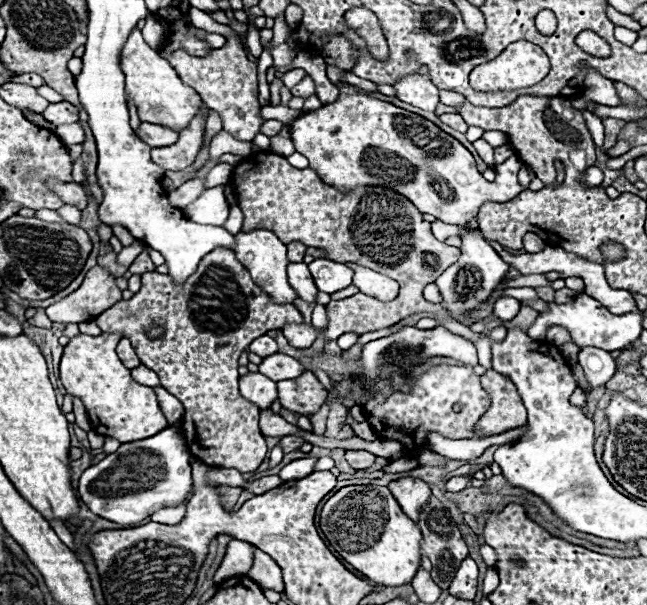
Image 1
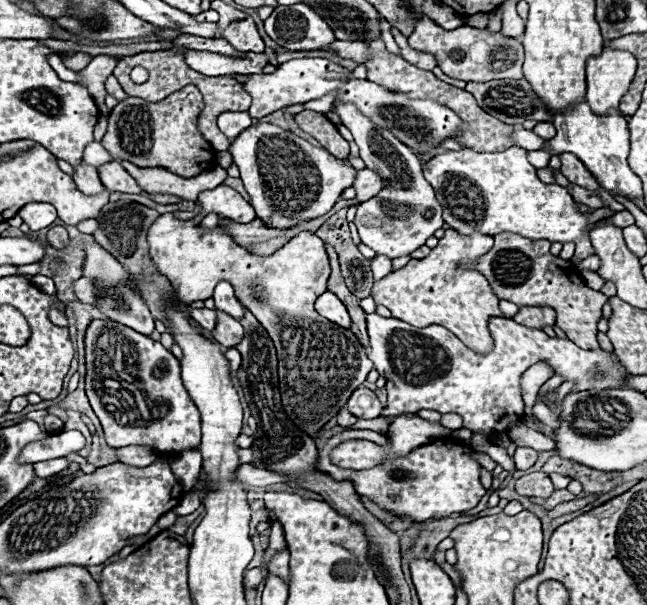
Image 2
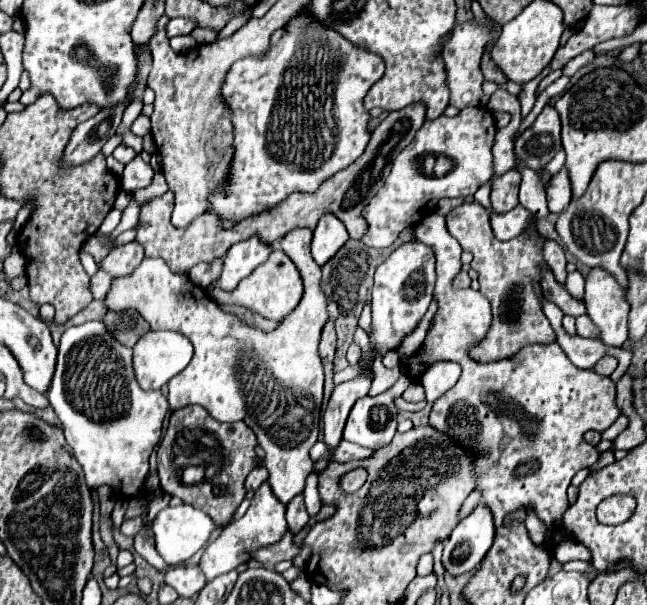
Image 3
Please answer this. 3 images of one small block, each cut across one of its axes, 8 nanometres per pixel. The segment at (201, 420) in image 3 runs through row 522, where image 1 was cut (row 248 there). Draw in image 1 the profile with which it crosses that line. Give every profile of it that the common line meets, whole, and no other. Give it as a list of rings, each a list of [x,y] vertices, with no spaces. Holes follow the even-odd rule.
[[[216,248],[206,254],[198,266],[198,270],[180,286],[176,288],[168,274],[146,272],[142,274],[142,288],[130,300],[116,302],[110,310],[102,312],[94,322],[102,328],[102,332],[120,332],[132,342],[140,362],[154,370],[160,378],[160,384],[174,394],[182,406],[184,416],[180,422],[182,436],[190,448],[190,452],[208,466],[218,468],[236,468],[240,474],[254,472],[264,456],[266,456],[266,442],[258,430],[258,408],[250,406],[240,392],[238,392],[238,358],[240,352],[250,346],[250,342],[268,330],[278,330],[286,322],[302,322],[302,316],[296,306],[292,304],[272,304],[270,298],[256,286],[248,274],[248,270],[236,260],[234,252],[228,248]],[[152,324],[162,324],[166,336],[158,340],[150,340],[144,336],[144,330]]]

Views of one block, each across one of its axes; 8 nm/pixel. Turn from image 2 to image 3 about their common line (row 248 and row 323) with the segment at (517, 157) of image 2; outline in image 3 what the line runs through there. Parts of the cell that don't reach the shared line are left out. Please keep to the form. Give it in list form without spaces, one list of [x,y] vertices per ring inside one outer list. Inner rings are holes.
[[[580,316],[580,318],[576,318],[576,336],[598,338],[598,328],[594,328],[594,324],[588,316]]]

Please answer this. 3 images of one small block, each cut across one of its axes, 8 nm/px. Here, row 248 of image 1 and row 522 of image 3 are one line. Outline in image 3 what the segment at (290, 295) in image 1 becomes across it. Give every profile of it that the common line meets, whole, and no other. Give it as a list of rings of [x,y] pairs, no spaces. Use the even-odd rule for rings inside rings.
[[[262,484],[256,492],[254,492],[254,498],[252,498],[252,506],[248,508],[248,512],[228,524],[220,536],[206,548],[206,552],[202,554],[200,558],[200,568],[204,572],[204,576],[208,580],[214,580],[216,576],[220,574],[226,574],[234,568],[238,568],[240,564],[246,564],[252,560],[252,554],[258,550],[258,548],[266,548],[278,540],[282,540],[282,536],[286,534],[288,530],[288,524],[286,524],[286,518],[284,518],[284,506],[280,504],[280,500],[272,494],[272,488],[268,484]]]

